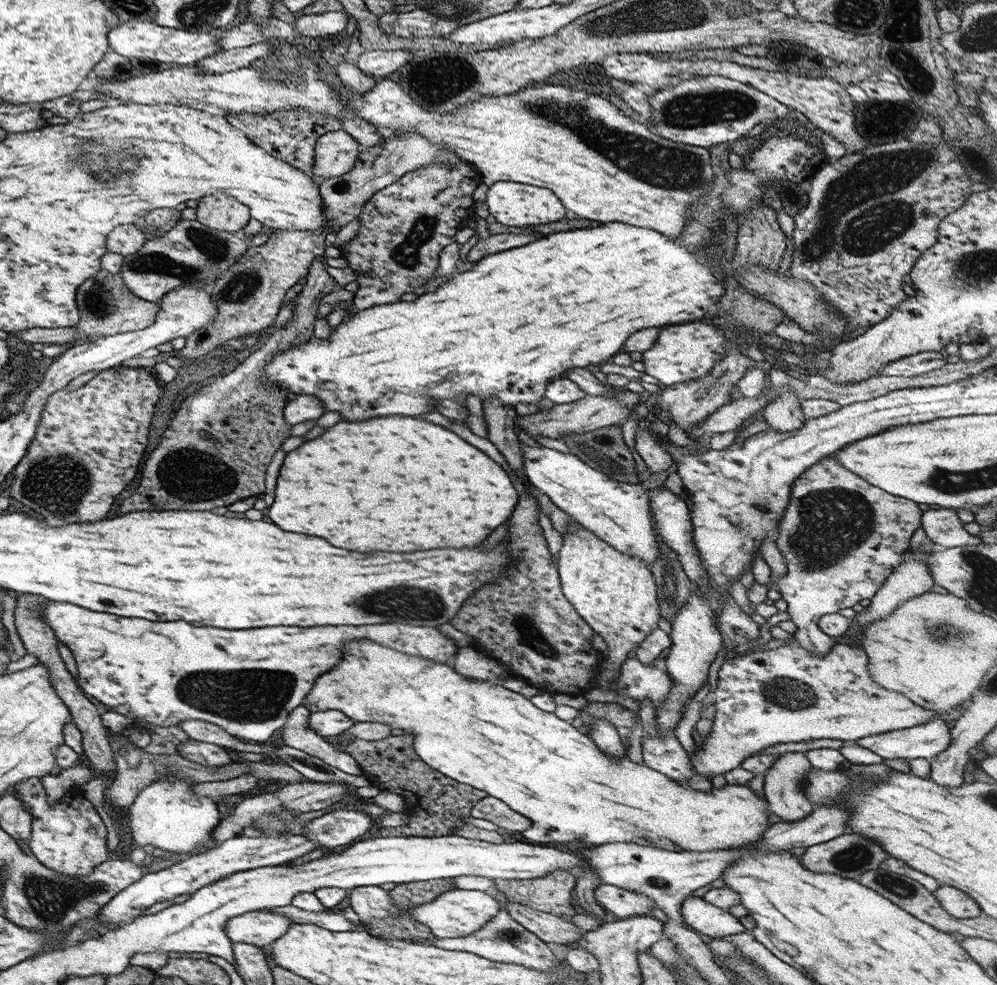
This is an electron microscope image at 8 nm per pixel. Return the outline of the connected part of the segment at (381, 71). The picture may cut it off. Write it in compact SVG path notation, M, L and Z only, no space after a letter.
M405 50L364 51L355 58L353 63L365 76L379 80L387 74L395 72L401 65L408 62L413 55Z

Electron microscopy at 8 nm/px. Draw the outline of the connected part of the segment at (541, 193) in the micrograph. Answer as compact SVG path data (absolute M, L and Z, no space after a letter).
M505 180L493 182L491 185L485 194L484 203L487 205L488 214L491 214L495 222L503 226L527 228L527 226L537 226L537 224L549 224L549 222L561 220L566 212L566 208L563 208L555 194L545 188Z

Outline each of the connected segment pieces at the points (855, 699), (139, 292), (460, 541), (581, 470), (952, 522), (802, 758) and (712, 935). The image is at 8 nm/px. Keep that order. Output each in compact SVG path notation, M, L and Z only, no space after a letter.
M792 641L777 648L761 650L759 652L749 652L739 657L735 656L731 659L727 659L719 666L719 671L717 672L717 683L713 692L713 705L711 706L713 711L710 717L712 720L711 729L707 731L705 737L695 741L695 751L692 756L689 755L691 768L693 768L697 774L701 774L703 778L709 779L709 776L717 776L717 774L724 775L725 772L737 768L745 758L749 758L749 756L753 756L757 754L757 752L765 750L767 746L773 746L773 744L807 742L807 740L843 740L844 742L853 742L859 740L859 738L920 725L931 719L935 719L935 717L943 718L943 716L931 712L931 710L925 710L925 708L913 704L911 700L901 695L901 693L893 692L893 690L883 688L881 685L875 683L869 677L868 668L866 666L867 655L861 647L840 643L835 643L835 645L829 647L829 651L827 651L825 655L813 655L811 651L806 651L799 643Z
M180 219L163 236L149 238L137 252L122 256L117 274L135 296L155 302L175 288L210 287L248 247L246 240L240 240L234 233L211 229L195 219Z
M383 416L383 418L373 418L361 424L349 424L349 422L337 422L335 426L327 428L321 436L303 442L299 448L289 452L283 458L283 464L279 468L277 484L275 484L275 500L267 508L267 518L277 524L285 532L299 532L307 536L317 536L327 540L335 548L345 548L345 550L355 550L355 552L371 552L371 550L381 550L381 552L415 552L415 550L433 550L433 548L473 548L481 544L485 538L483 534L489 534L495 530L499 524L503 524L513 506L517 504L517 491L511 486L511 480L501 472L503 468L495 464L491 458L487 458L483 452L477 448L469 446L463 442L457 434L449 432L447 428L433 426L431 422L411 418L411 416Z
M519 442L523 452L523 473L527 481L580 526L607 545L627 555L635 555L649 565L657 557L652 518L648 510L645 484L623 484L589 468L573 454L567 455L545 446L531 447Z
M928 509L921 512L920 528L939 548L953 548L981 544L976 536L963 530L956 509Z
M804 750L785 752L778 756L773 764L764 772L763 793L770 814L775 814L781 822L795 822L811 814L813 806L805 796L803 777L811 768Z
M690 893L679 906L681 922L706 940L742 934L744 927L728 910L716 908Z

